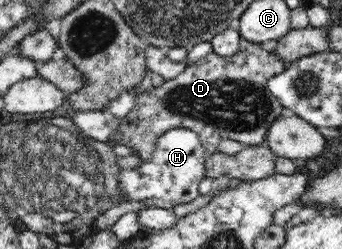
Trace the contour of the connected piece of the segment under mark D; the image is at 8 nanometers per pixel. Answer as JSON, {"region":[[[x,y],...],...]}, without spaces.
{"region":[[[241,39],[239,51],[231,57],[219,57],[213,52],[187,66],[175,79],[165,81],[157,89],[151,87],[142,96],[135,99],[135,107],[129,115],[119,118],[119,129],[111,138],[121,138],[121,145],[133,148],[133,154],[145,162],[153,157],[153,146],[163,132],[169,129],[183,128],[194,131],[199,136],[207,154],[219,152],[219,145],[223,139],[232,139],[243,143],[246,147],[259,146],[265,139],[265,134],[273,120],[283,115],[281,102],[268,90],[267,80],[281,73],[289,63],[277,52],[269,52],[257,43],[249,43]]]}

